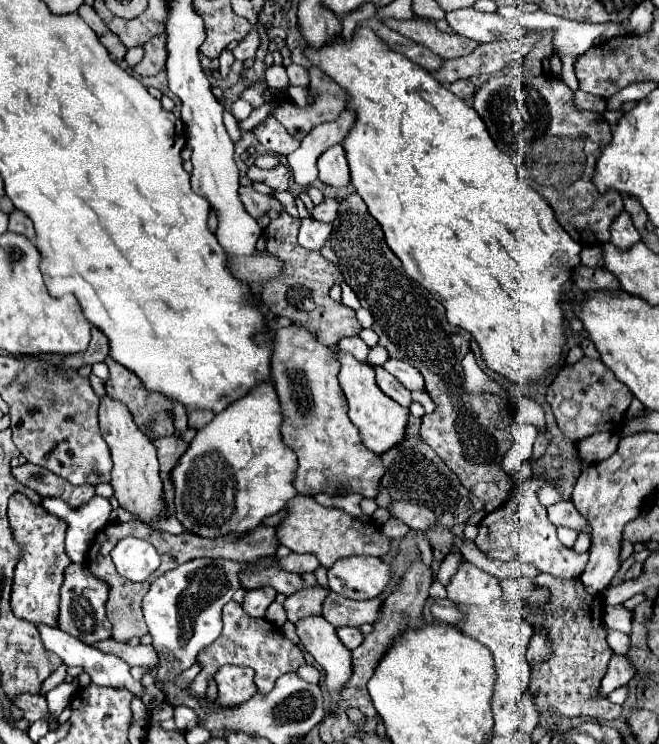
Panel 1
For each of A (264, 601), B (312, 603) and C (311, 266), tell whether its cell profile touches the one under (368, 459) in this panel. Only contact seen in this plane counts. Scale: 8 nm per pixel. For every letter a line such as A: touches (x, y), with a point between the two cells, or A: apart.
A: apart
B: apart
C: touches (313, 334)

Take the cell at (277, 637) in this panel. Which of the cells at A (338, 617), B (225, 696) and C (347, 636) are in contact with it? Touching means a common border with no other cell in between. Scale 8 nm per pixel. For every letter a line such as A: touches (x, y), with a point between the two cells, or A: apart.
A: apart
B: touches (242, 666)
C: apart

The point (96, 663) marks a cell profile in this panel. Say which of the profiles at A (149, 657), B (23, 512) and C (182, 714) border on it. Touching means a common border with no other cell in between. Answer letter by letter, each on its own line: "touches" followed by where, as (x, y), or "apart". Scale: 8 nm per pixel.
A: touches (112, 654)
B: touches (47, 624)
C: apart

